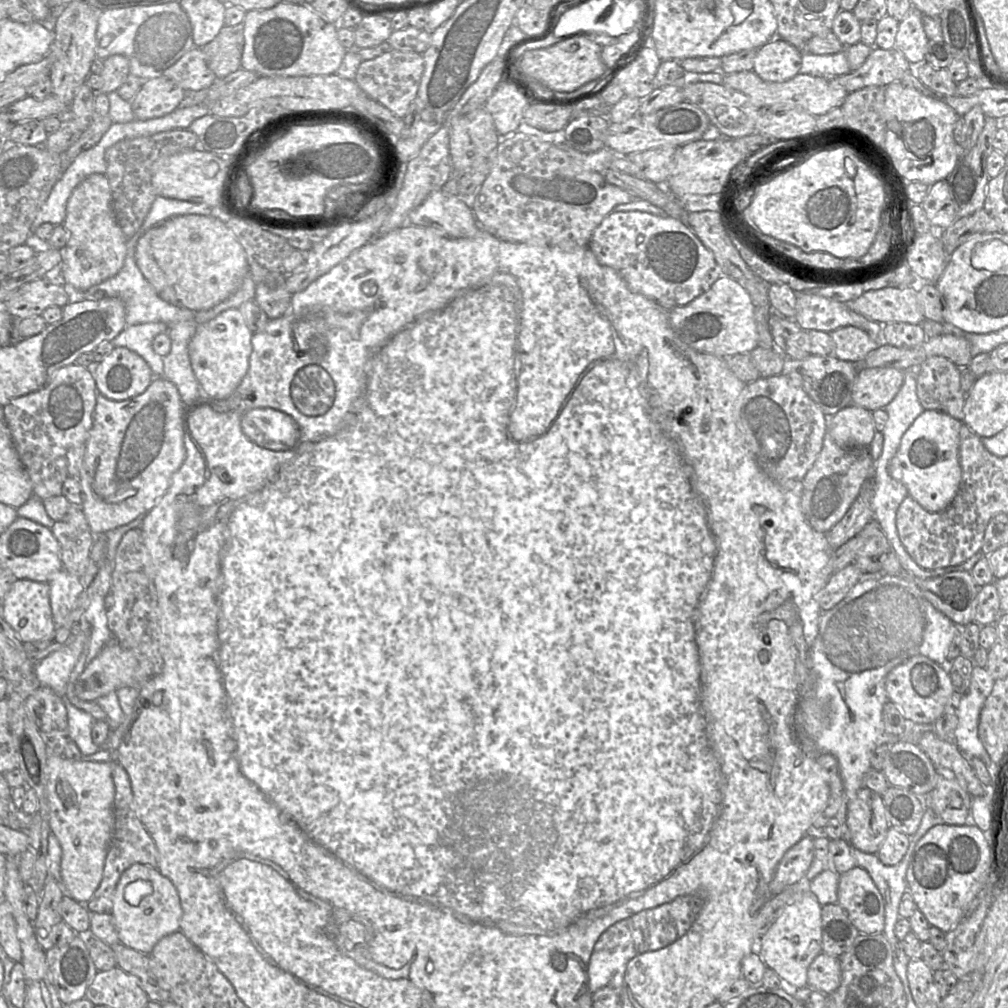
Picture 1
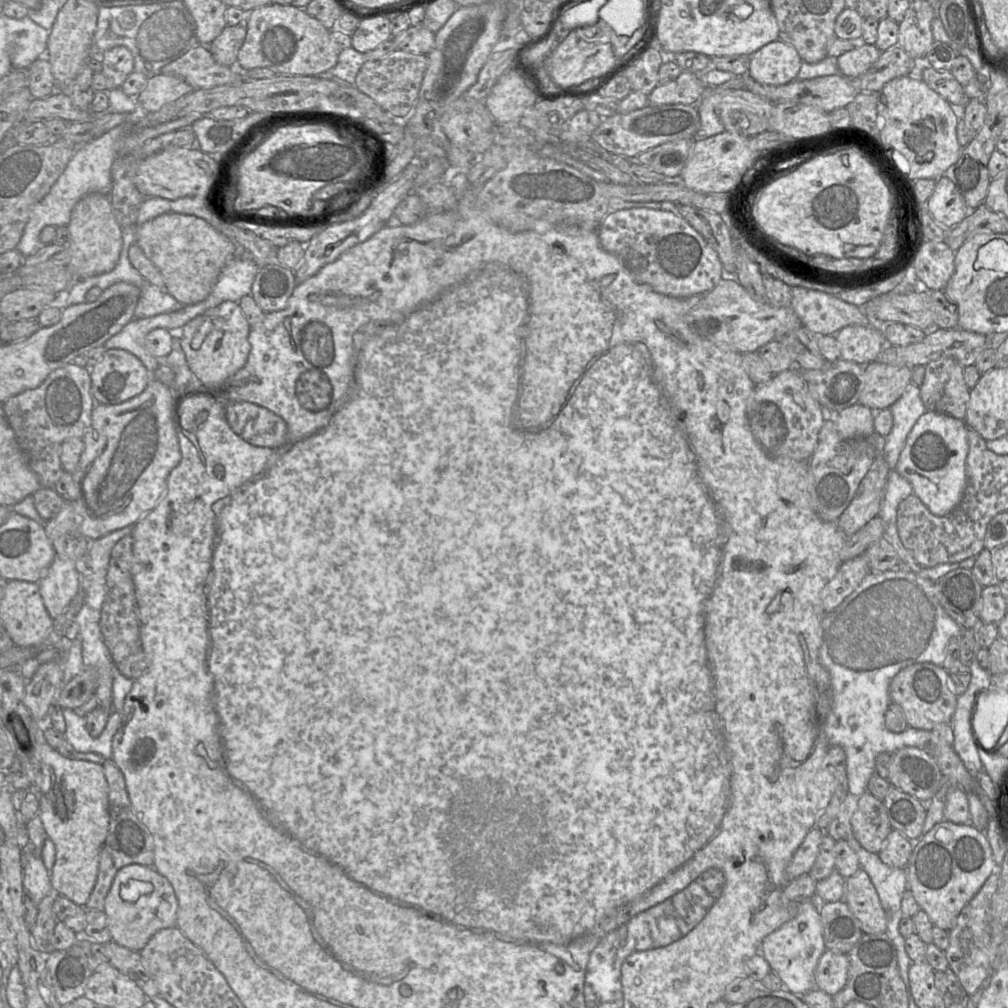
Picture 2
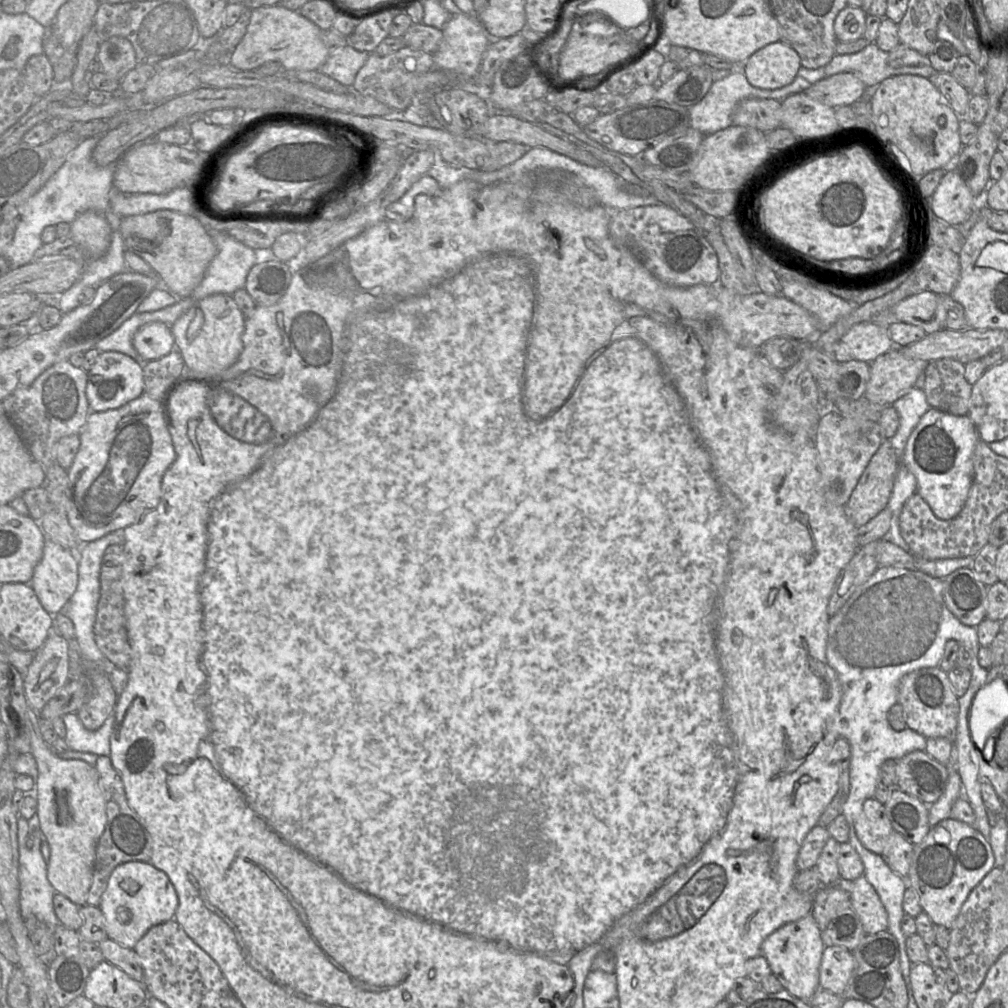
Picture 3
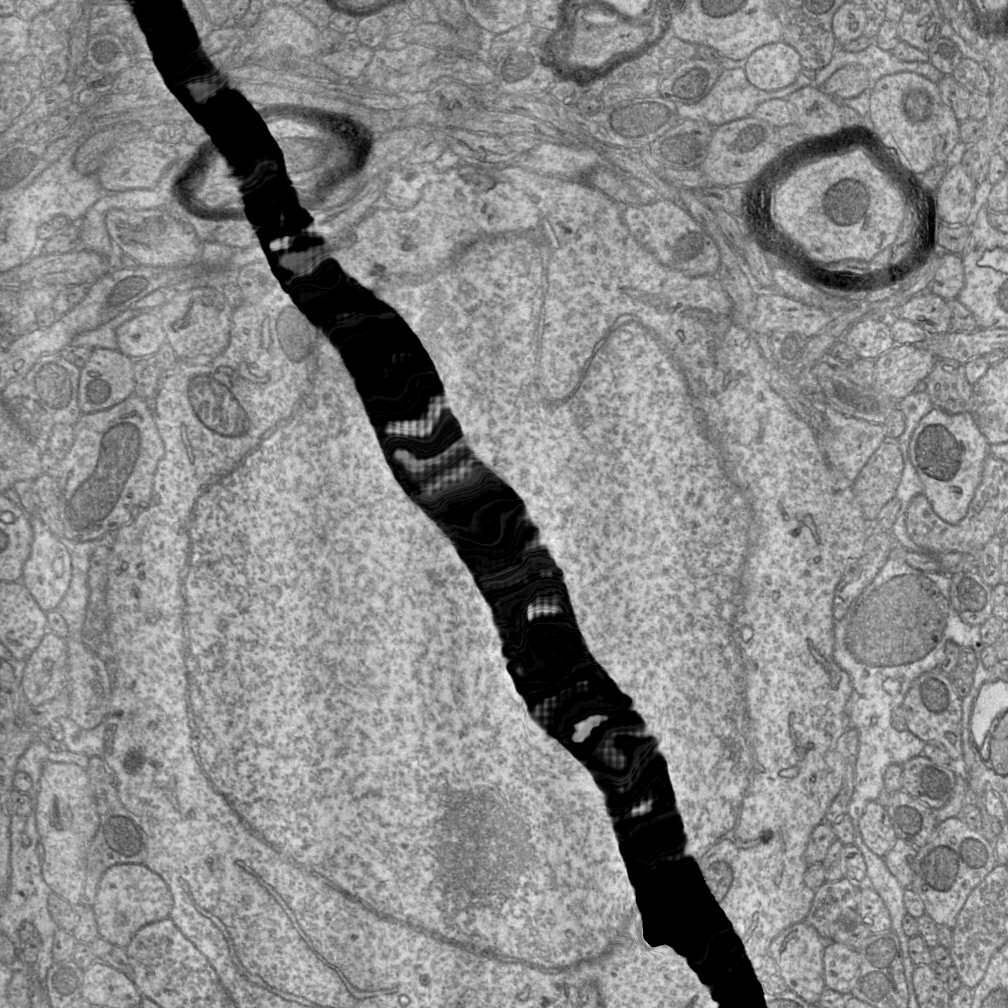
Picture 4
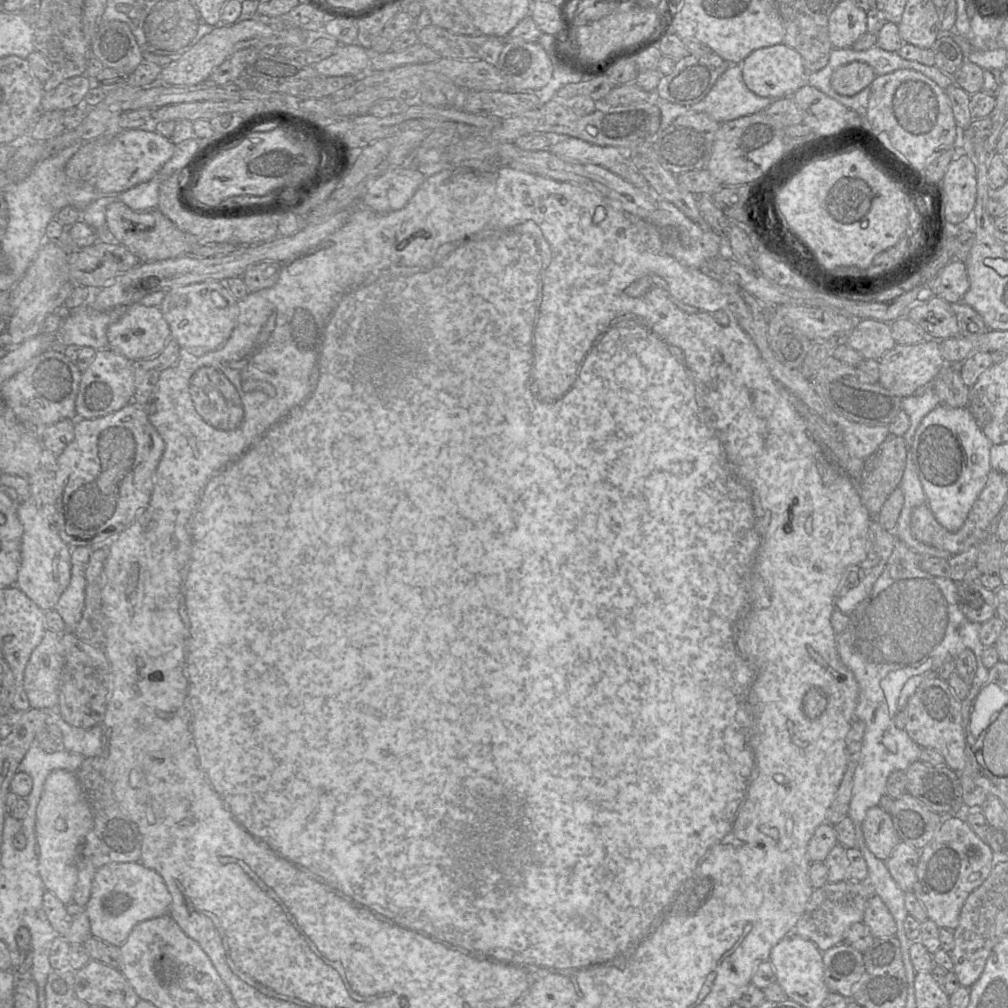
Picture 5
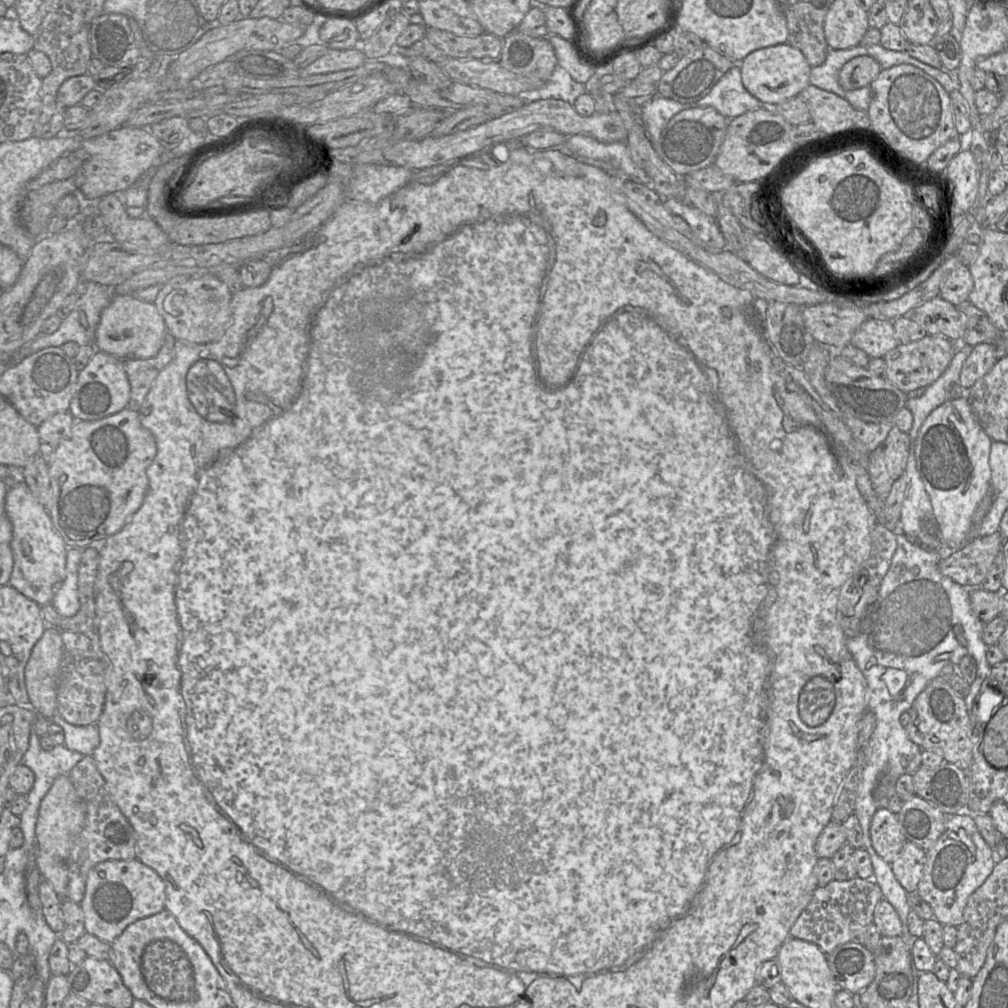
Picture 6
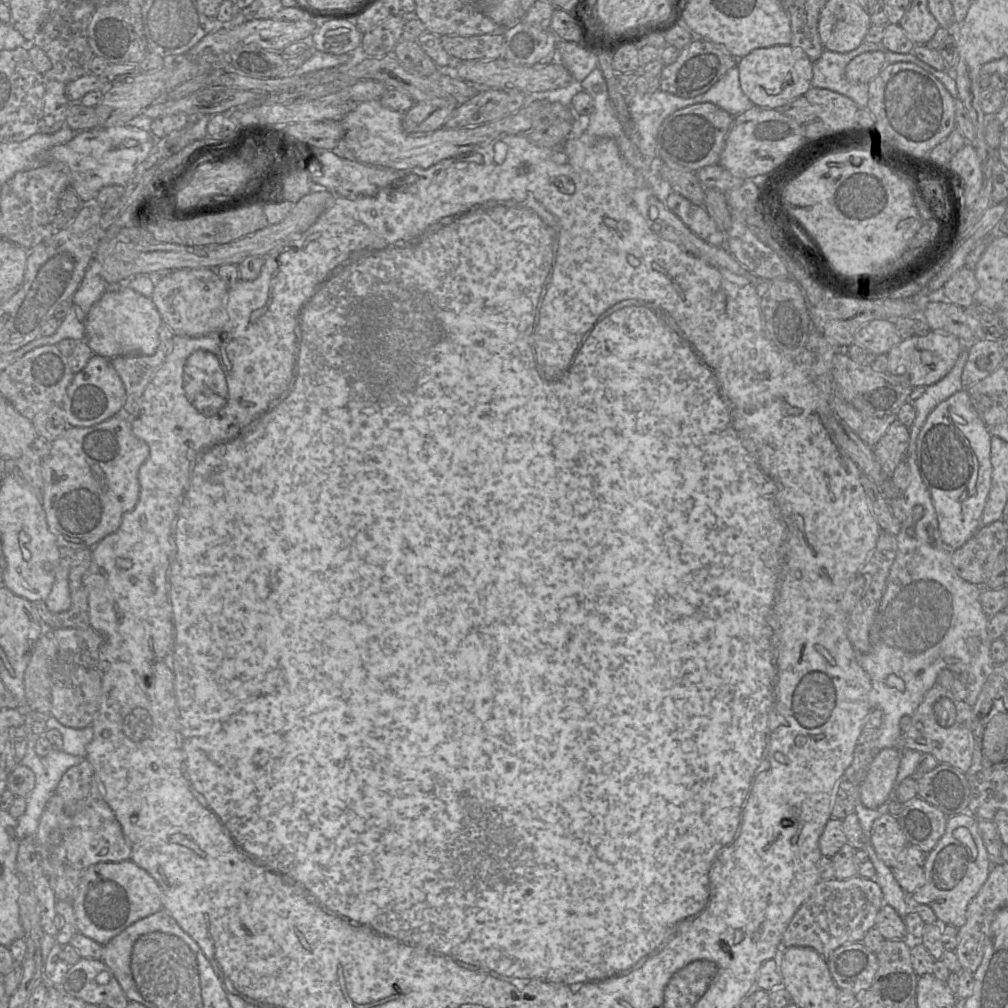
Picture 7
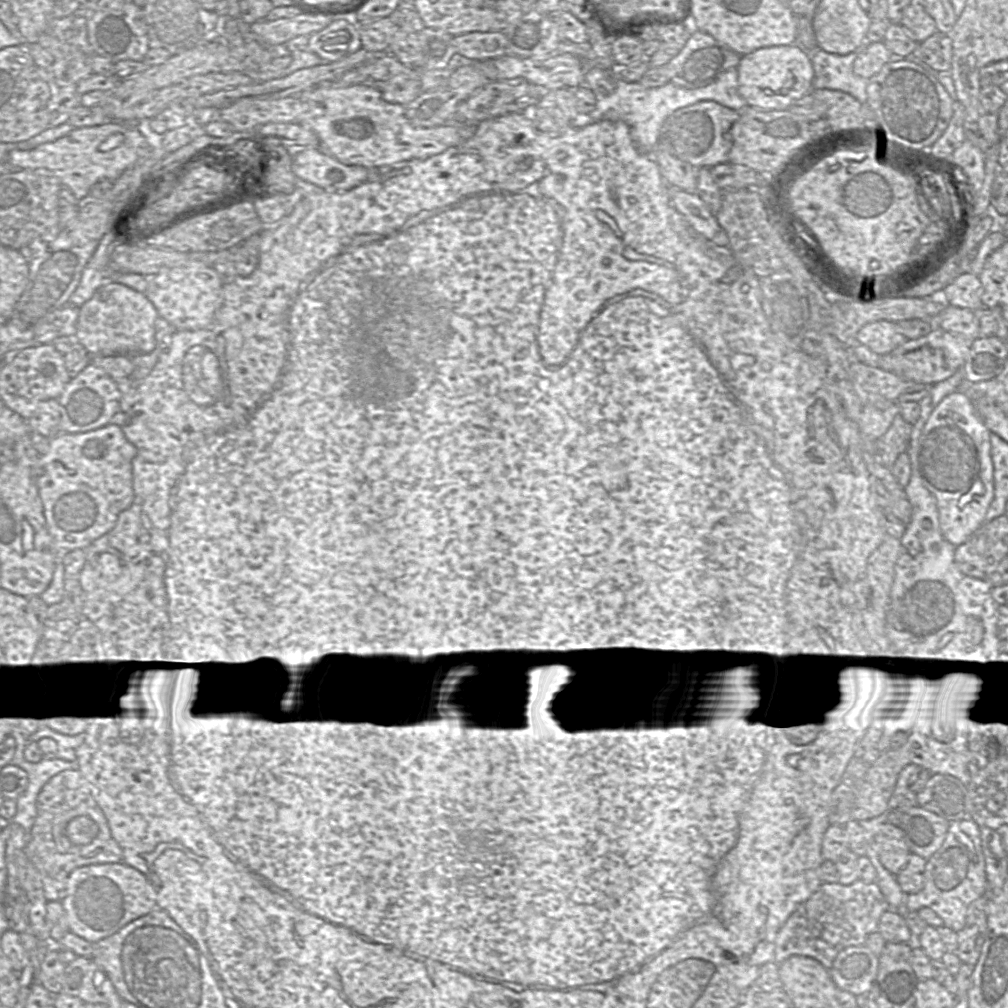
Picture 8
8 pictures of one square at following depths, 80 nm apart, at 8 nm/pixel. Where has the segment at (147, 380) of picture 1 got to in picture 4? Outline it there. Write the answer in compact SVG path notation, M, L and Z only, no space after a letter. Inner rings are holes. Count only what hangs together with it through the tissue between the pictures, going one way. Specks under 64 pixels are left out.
M95 348L93 353L81 369L78 404L82 414L103 411L123 402L135 395L134 360L119 350Z

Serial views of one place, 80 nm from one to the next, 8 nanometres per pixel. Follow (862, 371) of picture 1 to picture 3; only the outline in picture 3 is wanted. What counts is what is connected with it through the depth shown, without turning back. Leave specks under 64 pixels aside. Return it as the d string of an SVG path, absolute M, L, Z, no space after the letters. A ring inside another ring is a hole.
M899 347L877 357L870 364L870 378L864 396L878 406L892 404L913 387L929 362L901 354Z

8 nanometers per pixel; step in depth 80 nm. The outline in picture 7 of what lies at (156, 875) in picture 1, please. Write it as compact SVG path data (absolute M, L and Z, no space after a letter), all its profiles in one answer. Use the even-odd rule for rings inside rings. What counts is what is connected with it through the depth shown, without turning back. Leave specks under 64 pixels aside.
M132 860L100 862L83 872L72 906L78 932L105 945L128 926L161 910L161 891L156 880Z

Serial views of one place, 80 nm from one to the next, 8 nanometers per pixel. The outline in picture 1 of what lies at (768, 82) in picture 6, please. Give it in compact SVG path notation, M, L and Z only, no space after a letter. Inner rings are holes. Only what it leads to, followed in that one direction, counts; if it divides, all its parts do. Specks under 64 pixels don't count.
M776 36L757 49L752 70L764 81L783 82L800 72L801 60L795 46Z

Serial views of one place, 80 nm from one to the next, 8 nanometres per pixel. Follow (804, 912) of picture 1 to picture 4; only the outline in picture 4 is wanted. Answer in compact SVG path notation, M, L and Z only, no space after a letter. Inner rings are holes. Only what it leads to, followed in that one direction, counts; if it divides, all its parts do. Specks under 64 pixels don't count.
M802 921L802 922L799 922L797 924L794 924L792 926L786 928L784 931L782 931L780 934L778 934L774 939L772 939L772 941L768 944L768 946L765 949L764 958L769 962L769 964L772 967L773 978L775 978L776 980L778 980L781 983L781 985L784 988L784 991L787 991L789 993L793 993L810 1004L817 1004L822 992L826 988L825 983L824 983L823 957L824 957L824 950L825 950L826 944L828 942L833 942L833 941L824 940L818 934L818 932L815 930L815 928L813 928L808 923Z

